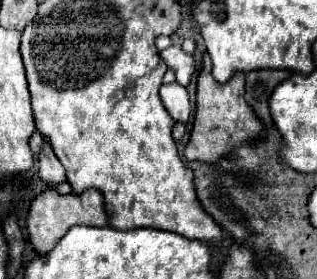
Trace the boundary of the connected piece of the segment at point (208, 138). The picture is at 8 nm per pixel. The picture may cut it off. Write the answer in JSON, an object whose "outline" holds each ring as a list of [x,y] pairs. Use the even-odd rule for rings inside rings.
{"outline":[[[202,56],[202,70],[196,82],[196,112],[194,124],[190,132],[190,140],[184,148],[184,156],[188,160],[202,160],[202,162],[216,162],[222,156],[230,154],[234,146],[248,144],[250,140],[258,138],[264,124],[254,114],[254,110],[244,100],[244,74],[234,74],[226,84],[220,84],[212,78],[210,72],[210,56]]]}

